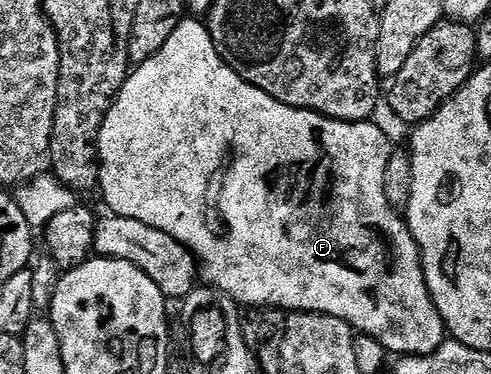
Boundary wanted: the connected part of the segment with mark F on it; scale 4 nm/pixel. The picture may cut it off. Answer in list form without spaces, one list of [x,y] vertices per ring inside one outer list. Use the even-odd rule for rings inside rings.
[[[184,19],[177,29],[173,31],[173,35],[170,35],[169,39],[166,40],[165,45],[157,51],[155,57],[149,58],[147,62],[141,62],[128,72],[127,80],[119,88],[119,93],[115,100],[112,101],[109,111],[101,118],[101,124],[97,130],[97,137],[99,136],[99,173],[97,169],[97,185],[99,181],[99,189],[103,192],[103,201],[111,208],[108,210],[114,216],[137,219],[149,227],[157,227],[161,231],[165,231],[165,235],[169,235],[173,239],[177,239],[177,243],[181,243],[194,255],[202,280],[204,277],[207,280],[204,282],[210,288],[219,289],[225,295],[233,298],[240,306],[270,307],[272,309],[294,311],[297,313],[324,313],[330,317],[336,317],[347,322],[352,330],[358,331],[360,334],[377,339],[377,342],[384,346],[388,354],[394,355],[394,353],[399,353],[398,355],[406,355],[408,357],[424,357],[441,348],[443,342],[448,340],[449,334],[443,325],[443,320],[437,311],[437,307],[431,301],[431,292],[423,274],[423,258],[419,256],[419,245],[413,239],[406,220],[396,212],[385,197],[385,169],[387,160],[392,155],[393,145],[387,142],[386,135],[374,125],[375,123],[371,119],[365,121],[334,121],[332,117],[322,117],[320,113],[314,113],[308,109],[294,109],[292,105],[286,105],[277,99],[273,99],[265,91],[261,91],[257,87],[253,87],[245,79],[241,79],[241,75],[237,75],[237,71],[233,71],[233,67],[229,67],[229,63],[225,63],[225,59],[221,59],[221,55],[215,49],[211,33],[207,30],[207,26],[202,20],[190,21],[190,19]]]

